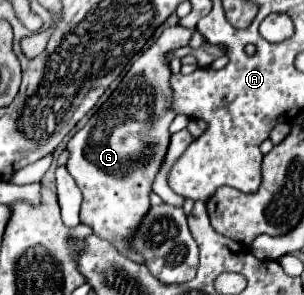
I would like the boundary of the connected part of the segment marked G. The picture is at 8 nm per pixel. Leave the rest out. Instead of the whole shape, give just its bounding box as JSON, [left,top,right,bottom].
[67,26,193,264]

